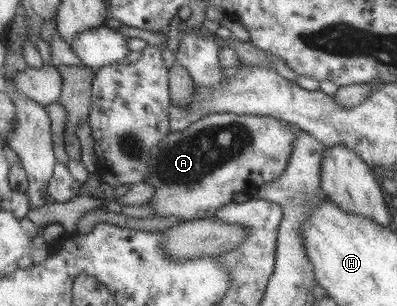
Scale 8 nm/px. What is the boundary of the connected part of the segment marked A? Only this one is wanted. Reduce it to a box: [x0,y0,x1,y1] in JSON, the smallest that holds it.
[146,113,294,221]

